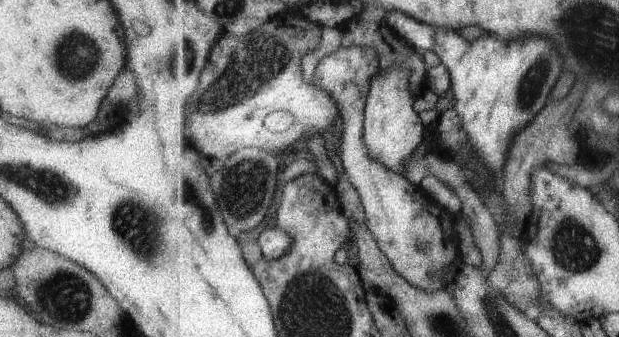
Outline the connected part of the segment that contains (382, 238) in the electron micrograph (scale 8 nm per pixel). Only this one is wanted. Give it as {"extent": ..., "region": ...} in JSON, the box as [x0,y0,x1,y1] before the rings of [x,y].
{"extent":[313,43,452,292],"region":[[[362,43],[351,48],[340,47],[323,56],[315,68],[313,82],[330,92],[339,104],[340,118],[343,120],[339,155],[348,180],[360,197],[369,230],[376,236],[381,250],[399,276],[427,292],[437,292],[447,282],[443,280],[443,274],[447,268],[452,268],[452,264],[447,261],[445,234],[441,228],[441,212],[445,214],[447,210],[435,203],[421,185],[413,184],[402,174],[385,168],[379,160],[375,160],[363,140],[371,80],[379,70],[379,52]]]}

